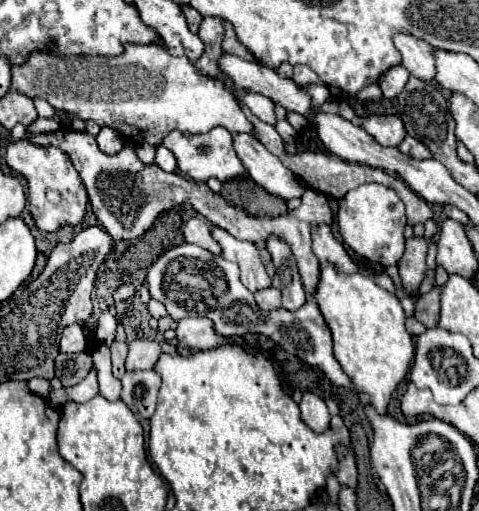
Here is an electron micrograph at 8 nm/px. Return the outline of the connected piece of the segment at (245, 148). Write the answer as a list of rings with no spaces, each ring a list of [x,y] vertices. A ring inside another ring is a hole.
[[[236,133],[234,147],[250,177],[270,195],[280,197],[284,201],[304,195],[306,185],[290,169],[286,169],[278,157],[266,151],[266,147],[258,143],[258,139],[248,133]]]

